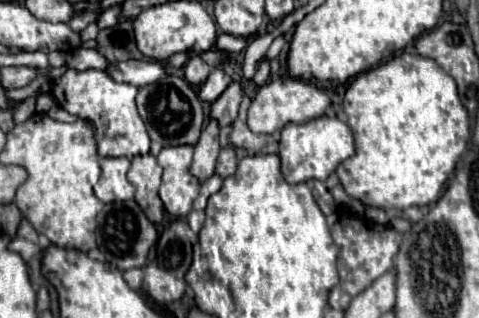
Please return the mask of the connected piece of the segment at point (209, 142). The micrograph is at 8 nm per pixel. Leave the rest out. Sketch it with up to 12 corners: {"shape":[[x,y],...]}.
{"shape":[[210,121],[194,147],[190,173],[214,175],[220,151],[218,123]]}

